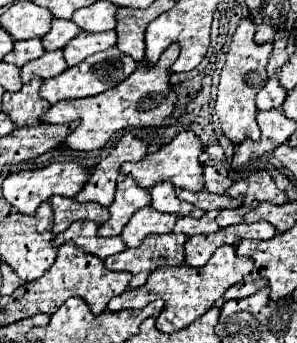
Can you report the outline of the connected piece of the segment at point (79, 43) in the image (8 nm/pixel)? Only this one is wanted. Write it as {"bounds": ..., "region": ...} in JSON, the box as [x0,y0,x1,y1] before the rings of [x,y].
{"bounds":[63,31,117,67],"region":[[[81,31],[79,37],[75,37],[73,41],[69,41],[63,49],[65,53],[65,61],[69,67],[81,63],[83,59],[87,59],[93,53],[105,51],[109,47],[113,47],[117,41],[117,33],[115,31],[105,31],[105,33],[87,33]]]}

